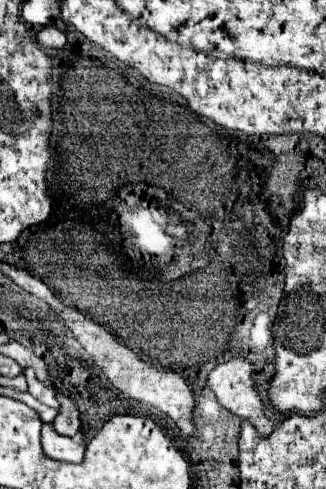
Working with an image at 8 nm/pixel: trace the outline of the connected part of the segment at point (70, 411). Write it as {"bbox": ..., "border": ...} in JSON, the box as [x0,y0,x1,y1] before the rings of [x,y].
{"bbox":[52,395,80,435],"border":[[[56,395],[58,397],[58,403],[60,403],[60,409],[58,409],[58,415],[56,415],[56,419],[52,421],[52,427],[58,431],[58,433],[62,433],[62,435],[74,435],[74,433],[78,433],[78,429],[80,429],[80,417],[78,417],[78,409],[76,409],[76,405],[68,399],[68,397],[64,397],[64,395]]]}

